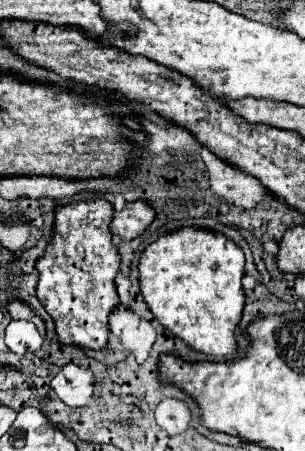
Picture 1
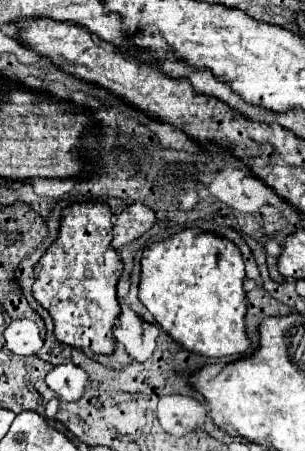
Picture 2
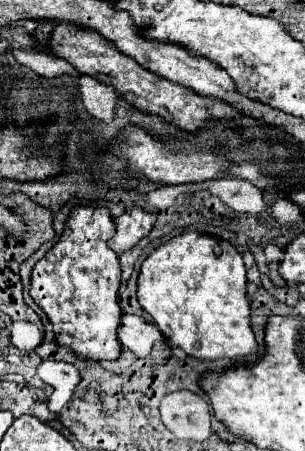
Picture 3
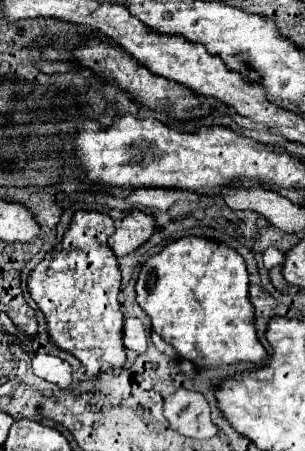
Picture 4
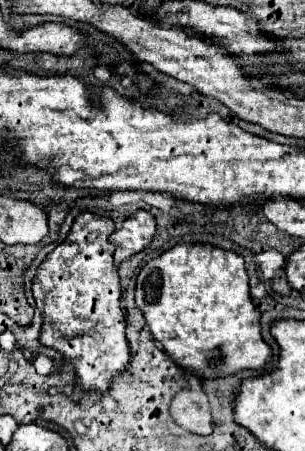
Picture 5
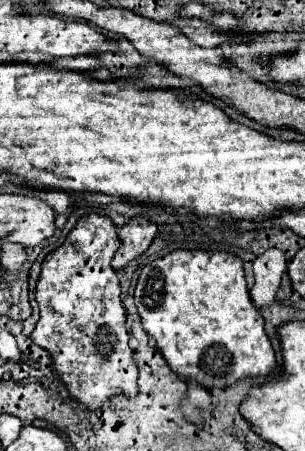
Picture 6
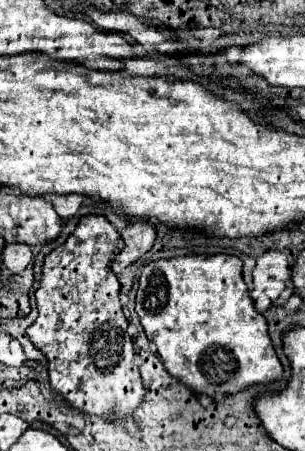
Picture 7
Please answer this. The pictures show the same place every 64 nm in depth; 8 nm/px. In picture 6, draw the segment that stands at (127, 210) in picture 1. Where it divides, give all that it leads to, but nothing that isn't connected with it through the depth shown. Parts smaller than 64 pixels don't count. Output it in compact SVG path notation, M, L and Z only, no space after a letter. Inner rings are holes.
M136 216L128 224L124 224L118 230L120 248L116 250L116 254L112 258L112 268L120 270L126 262L144 254L148 250L150 242L154 240L154 236L156 236L156 224L144 216Z

